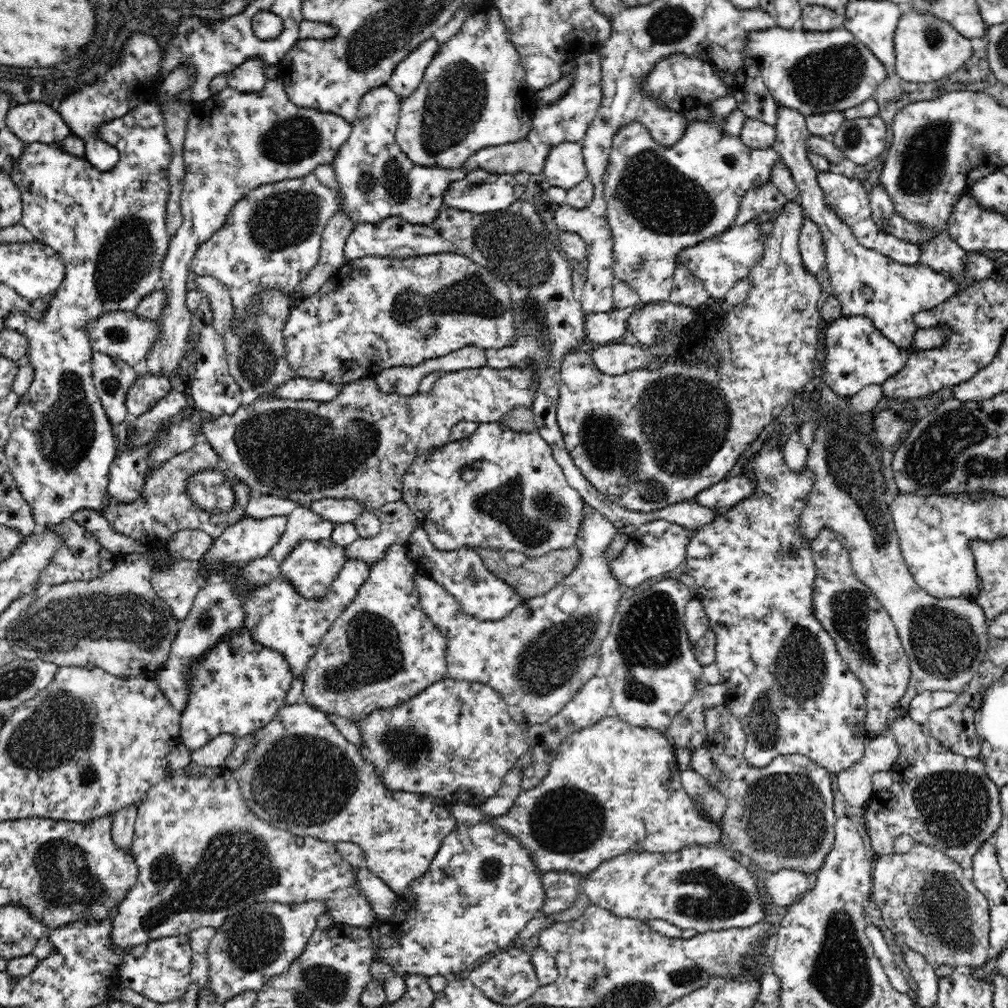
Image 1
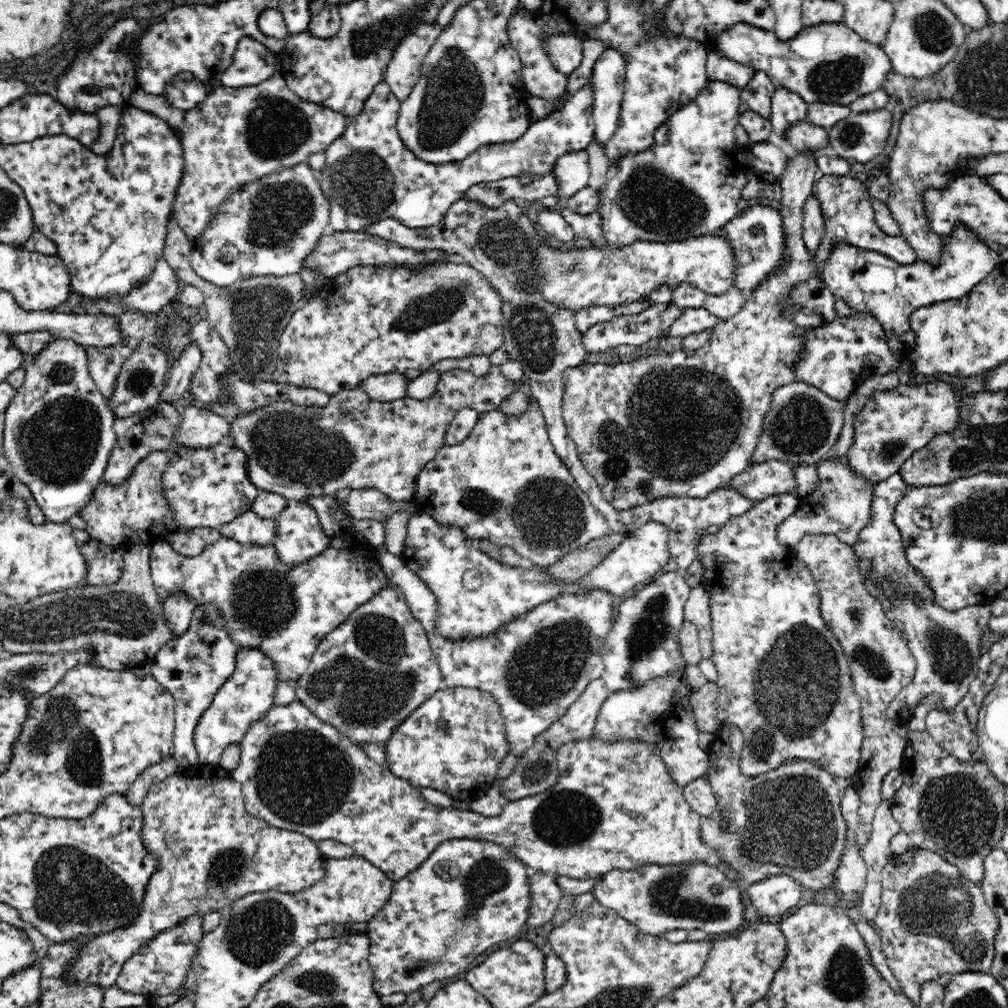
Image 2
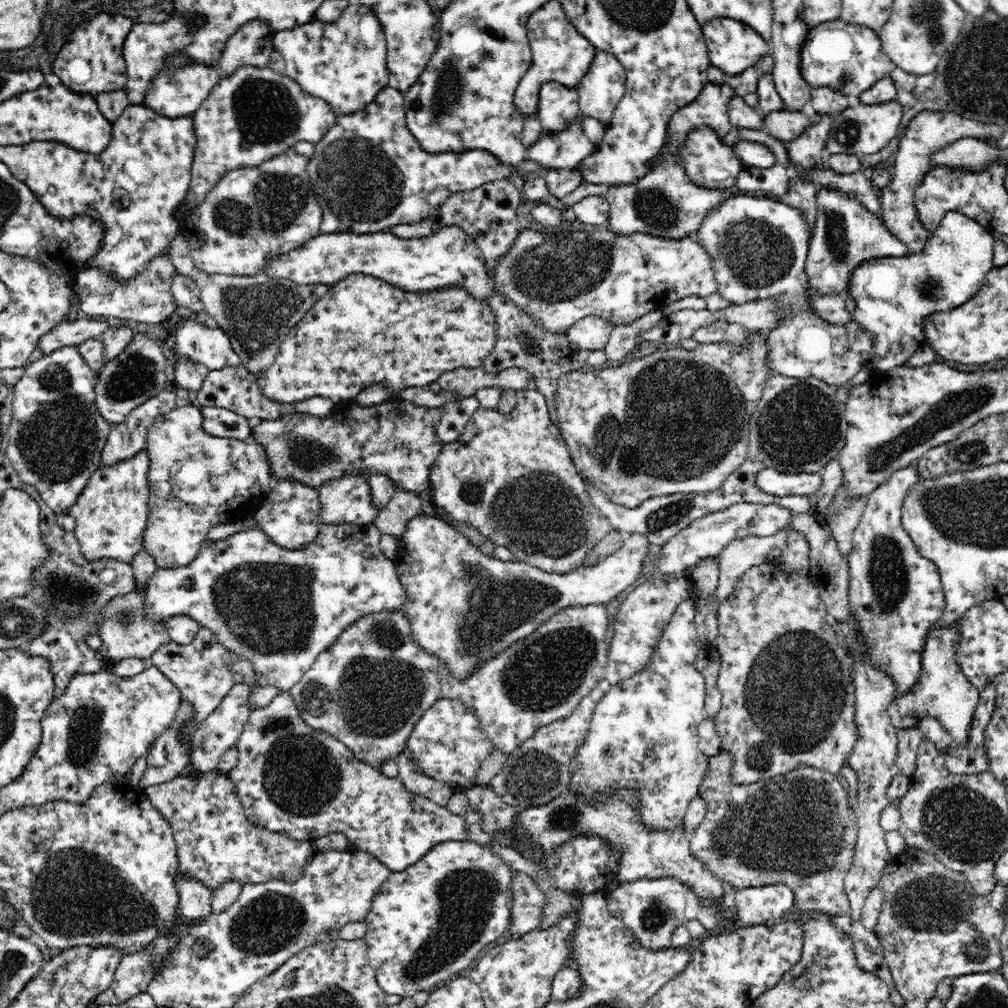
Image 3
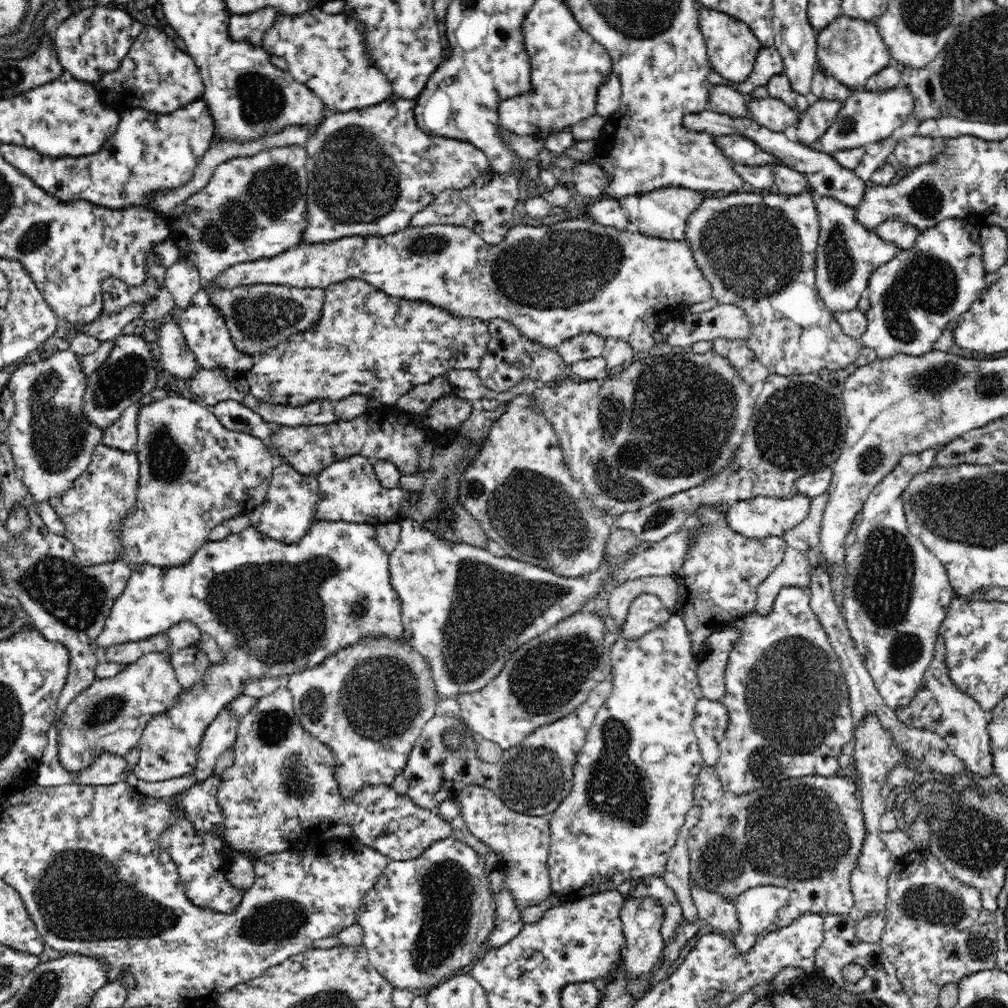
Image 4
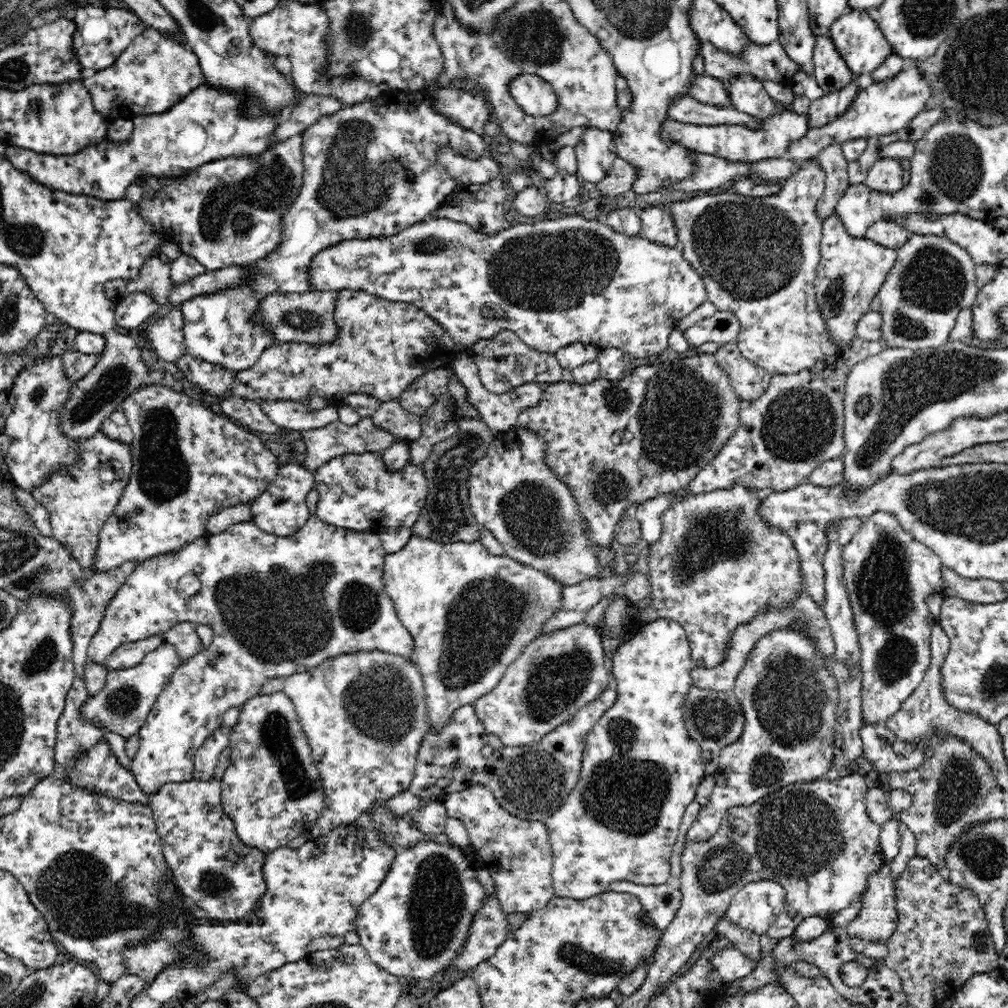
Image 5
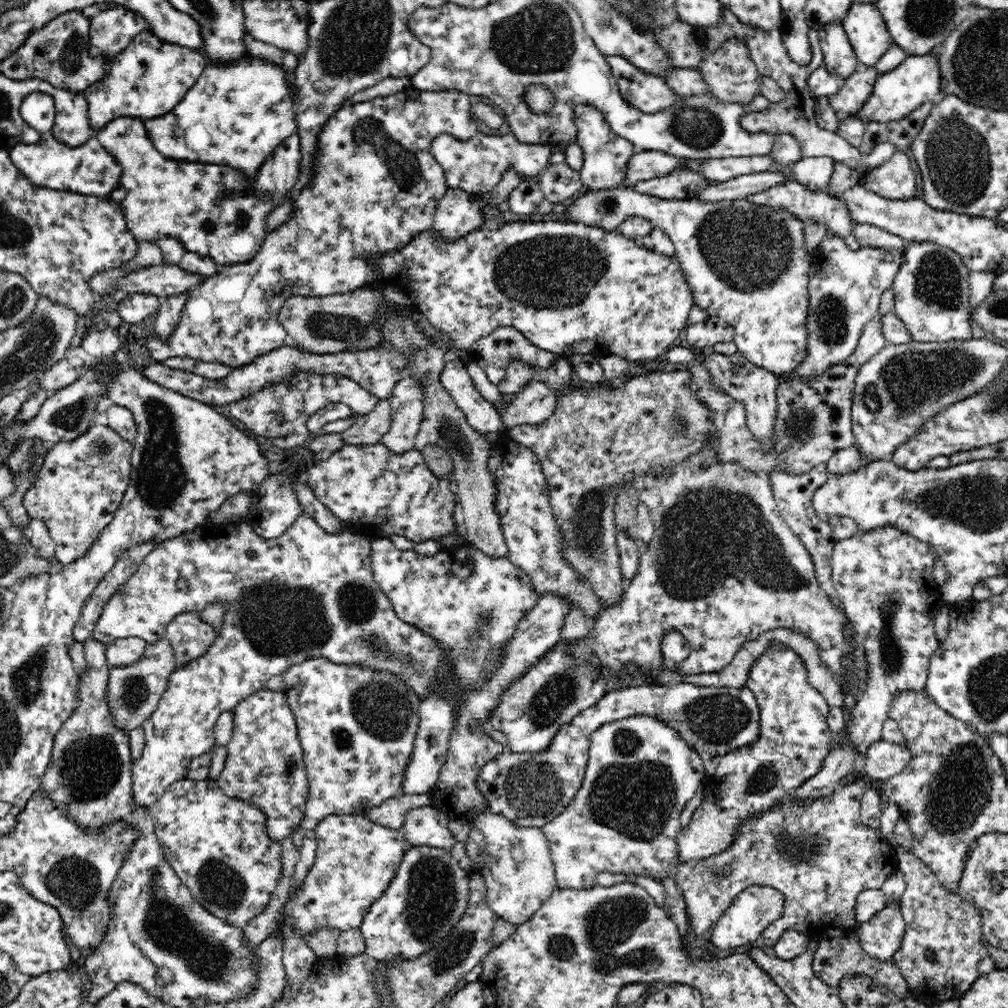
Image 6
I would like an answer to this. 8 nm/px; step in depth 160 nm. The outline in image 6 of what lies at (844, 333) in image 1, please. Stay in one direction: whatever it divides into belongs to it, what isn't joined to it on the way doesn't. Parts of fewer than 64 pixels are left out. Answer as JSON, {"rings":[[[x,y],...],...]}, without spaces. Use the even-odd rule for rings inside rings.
{"rings":[[[828,155],[804,157],[791,165],[795,181],[808,187],[811,191],[824,191],[831,178],[835,160]],[[633,187],[589,190],[566,209],[565,220],[599,226],[612,232],[628,216],[645,218],[668,235],[674,243],[676,259],[691,286],[696,306],[706,309],[710,317],[718,316],[735,328],[734,344],[746,360],[776,376],[790,375],[796,370],[807,357],[808,288],[813,260],[813,252],[805,246],[804,229],[810,224],[808,220],[801,220],[787,210],[754,204],[747,198],[720,202],[697,197],[670,200],[636,192]]]}

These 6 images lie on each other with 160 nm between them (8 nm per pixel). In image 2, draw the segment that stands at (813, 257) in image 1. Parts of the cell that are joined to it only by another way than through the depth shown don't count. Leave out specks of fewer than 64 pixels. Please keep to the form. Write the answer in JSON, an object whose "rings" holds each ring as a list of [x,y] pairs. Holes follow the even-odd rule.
{"rings":[[[815,193],[808,197],[803,206],[803,242],[806,249],[813,256],[820,250],[822,240],[824,240],[824,215],[821,209],[820,201]]]}

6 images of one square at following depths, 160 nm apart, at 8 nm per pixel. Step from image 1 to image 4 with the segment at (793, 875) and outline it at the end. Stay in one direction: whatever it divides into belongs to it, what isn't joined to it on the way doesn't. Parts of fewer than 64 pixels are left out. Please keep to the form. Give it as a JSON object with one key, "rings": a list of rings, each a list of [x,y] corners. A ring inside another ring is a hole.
{"rings":[[[756,886],[738,894],[735,897],[734,906],[738,917],[738,932],[732,937],[737,952],[748,952],[758,936],[764,934],[768,926],[777,919],[777,912],[787,904],[790,898],[789,890],[780,886]]]}

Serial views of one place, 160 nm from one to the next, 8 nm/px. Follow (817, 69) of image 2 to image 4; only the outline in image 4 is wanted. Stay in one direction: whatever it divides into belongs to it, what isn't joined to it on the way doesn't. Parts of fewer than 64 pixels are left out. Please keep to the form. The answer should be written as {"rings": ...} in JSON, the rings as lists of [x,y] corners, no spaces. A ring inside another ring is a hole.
{"rings":[[[702,6],[697,10],[697,24],[705,38],[711,69],[732,82],[747,79],[752,72],[754,58],[762,48],[749,26],[728,14]],[[842,15],[816,34],[816,67],[851,90],[862,88],[877,72],[894,64],[874,22]]]}

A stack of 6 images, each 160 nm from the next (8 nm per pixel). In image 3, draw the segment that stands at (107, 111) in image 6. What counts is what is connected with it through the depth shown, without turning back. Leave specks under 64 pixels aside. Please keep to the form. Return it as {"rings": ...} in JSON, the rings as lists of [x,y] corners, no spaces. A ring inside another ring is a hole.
{"rings":[[[194,63],[184,66],[184,68],[163,68],[155,79],[148,86],[144,94],[142,104],[151,108],[156,114],[164,115],[166,118],[176,118],[182,115],[192,115],[196,112],[205,98],[208,98],[209,92],[213,86],[216,86],[221,76],[219,70],[211,66]]]}

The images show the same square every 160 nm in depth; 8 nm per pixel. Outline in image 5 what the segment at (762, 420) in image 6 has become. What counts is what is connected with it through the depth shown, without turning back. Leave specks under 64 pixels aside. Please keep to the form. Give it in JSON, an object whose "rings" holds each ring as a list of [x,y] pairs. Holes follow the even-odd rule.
{"rings":[[[737,341],[719,345],[713,354],[726,371],[741,400],[752,402],[770,385],[772,375],[742,356]]]}

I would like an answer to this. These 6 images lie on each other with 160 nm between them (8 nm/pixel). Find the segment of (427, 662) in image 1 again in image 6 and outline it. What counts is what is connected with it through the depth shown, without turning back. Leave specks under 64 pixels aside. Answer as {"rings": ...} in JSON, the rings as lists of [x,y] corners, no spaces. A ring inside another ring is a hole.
{"rings":[[[326,657],[311,658],[301,662],[300,664],[291,666],[284,674],[284,690],[287,703],[294,713],[297,723],[298,735],[302,750],[304,750],[305,774],[307,774],[310,794],[303,806],[303,817],[301,818],[302,828],[314,831],[316,825],[324,818],[330,815],[347,815],[350,813],[366,814],[370,808],[382,804],[384,801],[395,798],[404,793],[404,771],[405,766],[408,766],[410,756],[414,750],[416,734],[419,728],[419,706],[420,697],[415,694],[415,690],[409,688],[403,681],[403,678],[395,676],[395,674],[388,673],[387,670],[372,670],[367,666],[348,665],[348,664],[334,664]]]}

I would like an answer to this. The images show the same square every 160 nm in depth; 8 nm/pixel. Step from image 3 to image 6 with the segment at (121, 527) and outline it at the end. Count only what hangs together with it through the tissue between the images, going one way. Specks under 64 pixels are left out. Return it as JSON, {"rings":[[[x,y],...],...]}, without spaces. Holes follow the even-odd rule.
{"rings":[[[92,425],[71,441],[50,445],[36,481],[24,492],[23,505],[30,517],[43,521],[55,542],[55,558],[60,566],[82,558],[99,538],[100,532],[115,518],[131,475],[133,445],[108,426]]]}

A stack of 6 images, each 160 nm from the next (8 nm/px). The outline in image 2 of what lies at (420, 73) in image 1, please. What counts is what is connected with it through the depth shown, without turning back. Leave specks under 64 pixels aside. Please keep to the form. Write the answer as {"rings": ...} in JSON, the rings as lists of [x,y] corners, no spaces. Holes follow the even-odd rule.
{"rings":[[[420,23],[418,26],[414,26],[412,31],[400,38],[400,44],[393,50],[392,58],[389,60],[388,68],[385,72],[385,82],[398,100],[403,101],[408,98],[412,87],[420,82],[419,76],[424,57],[432,46],[436,44],[441,30],[442,28],[438,23]]]}

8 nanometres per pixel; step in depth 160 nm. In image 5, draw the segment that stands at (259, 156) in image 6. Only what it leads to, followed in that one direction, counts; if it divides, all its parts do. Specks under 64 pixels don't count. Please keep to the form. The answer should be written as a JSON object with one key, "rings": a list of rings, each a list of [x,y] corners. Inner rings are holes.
{"rings":[[[206,83],[191,90],[170,110],[160,114],[136,114],[130,118],[132,132],[124,142],[103,140],[71,155],[47,155],[14,145],[5,148],[5,157],[18,169],[28,173],[30,178],[52,190],[66,191],[68,194],[99,198],[103,201],[117,201],[125,198],[127,188],[140,177],[179,177],[196,167],[234,156],[252,158],[272,148],[272,134],[276,127],[275,114],[264,113],[259,117],[246,117],[242,110],[242,97],[228,90],[214,89]]]}

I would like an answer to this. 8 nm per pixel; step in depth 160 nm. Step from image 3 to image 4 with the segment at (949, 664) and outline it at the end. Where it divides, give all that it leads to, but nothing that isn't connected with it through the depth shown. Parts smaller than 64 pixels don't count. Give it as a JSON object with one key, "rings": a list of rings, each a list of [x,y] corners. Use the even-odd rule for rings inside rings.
{"rings":[[[942,635],[936,639],[935,653],[929,662],[928,670],[924,673],[921,687],[906,706],[895,709],[895,715],[905,726],[927,729],[940,735],[952,753],[960,758],[972,772],[983,776],[992,774],[993,751],[991,736],[987,734],[988,713],[971,696],[961,692],[949,680],[945,638]]]}

